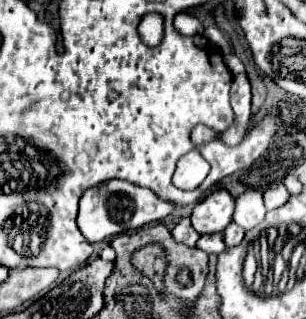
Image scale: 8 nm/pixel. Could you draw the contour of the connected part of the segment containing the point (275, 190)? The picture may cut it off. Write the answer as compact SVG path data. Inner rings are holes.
M278 183L274 187L268 187L264 191L264 205L266 205L268 211L276 209L276 207L282 207L288 199L290 199L290 193L288 193L288 189L282 183Z

